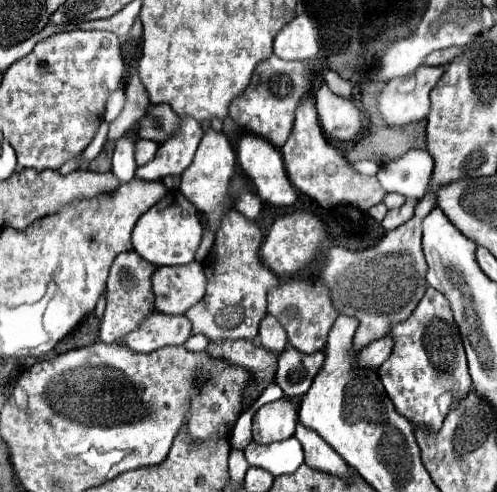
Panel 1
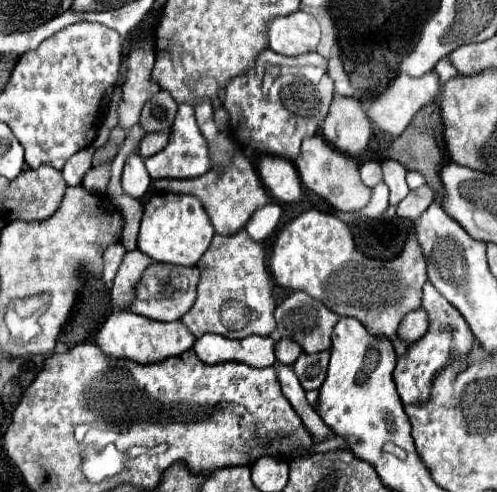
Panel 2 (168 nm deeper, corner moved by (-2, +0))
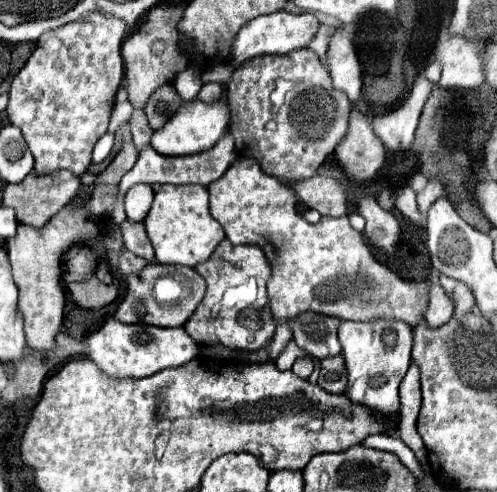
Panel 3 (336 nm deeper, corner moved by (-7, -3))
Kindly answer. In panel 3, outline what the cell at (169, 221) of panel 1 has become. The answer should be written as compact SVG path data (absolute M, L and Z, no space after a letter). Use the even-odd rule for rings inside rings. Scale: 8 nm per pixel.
M162 184L154 194L152 208L146 216L146 232L154 246L156 260L160 264L196 266L210 258L216 246L224 240L224 230L218 220L208 212L208 188L200 184L172 186Z

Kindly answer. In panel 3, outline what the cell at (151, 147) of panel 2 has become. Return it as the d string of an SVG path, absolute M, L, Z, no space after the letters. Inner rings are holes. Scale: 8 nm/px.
M202 100L184 102L178 112L164 124L164 128L156 130L152 136L152 148L164 156L184 156L184 154L198 154L210 150L228 130L230 124L230 106L228 102L214 100L204 104Z

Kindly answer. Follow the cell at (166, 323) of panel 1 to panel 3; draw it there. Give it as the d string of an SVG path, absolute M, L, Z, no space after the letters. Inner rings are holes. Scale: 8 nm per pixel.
M108 320L100 330L86 338L88 358L110 378L146 378L164 368L174 368L190 362L198 356L198 344L186 334L184 328L158 328L148 324L120 324L118 320Z

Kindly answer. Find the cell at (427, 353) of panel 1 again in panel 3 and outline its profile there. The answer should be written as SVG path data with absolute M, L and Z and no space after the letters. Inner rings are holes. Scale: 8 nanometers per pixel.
M440 274L440 286L456 300L456 312L454 312L456 318L462 318L466 312L472 310L474 294L472 294L472 290L464 282Z

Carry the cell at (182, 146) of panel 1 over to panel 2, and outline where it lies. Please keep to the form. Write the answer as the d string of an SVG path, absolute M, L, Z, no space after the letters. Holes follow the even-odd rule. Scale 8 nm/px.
M183 103L179 105L179 111L177 111L177 117L175 117L175 123L171 127L171 135L169 135L169 143L163 151L155 153L153 157L147 157L145 159L145 167L149 171L149 177L153 181L157 179L193 179L193 177L199 177L203 173L209 171L209 151L207 151L207 141L205 137L199 133L199 127L197 127L197 121L195 121L195 115L193 115L193 107Z

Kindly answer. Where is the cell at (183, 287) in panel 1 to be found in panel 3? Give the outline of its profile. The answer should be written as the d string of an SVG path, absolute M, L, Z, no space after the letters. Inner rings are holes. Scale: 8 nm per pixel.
M148 264L138 274L128 276L128 292L118 306L114 318L124 324L152 324L162 328L184 326L206 292L204 278L188 266Z

